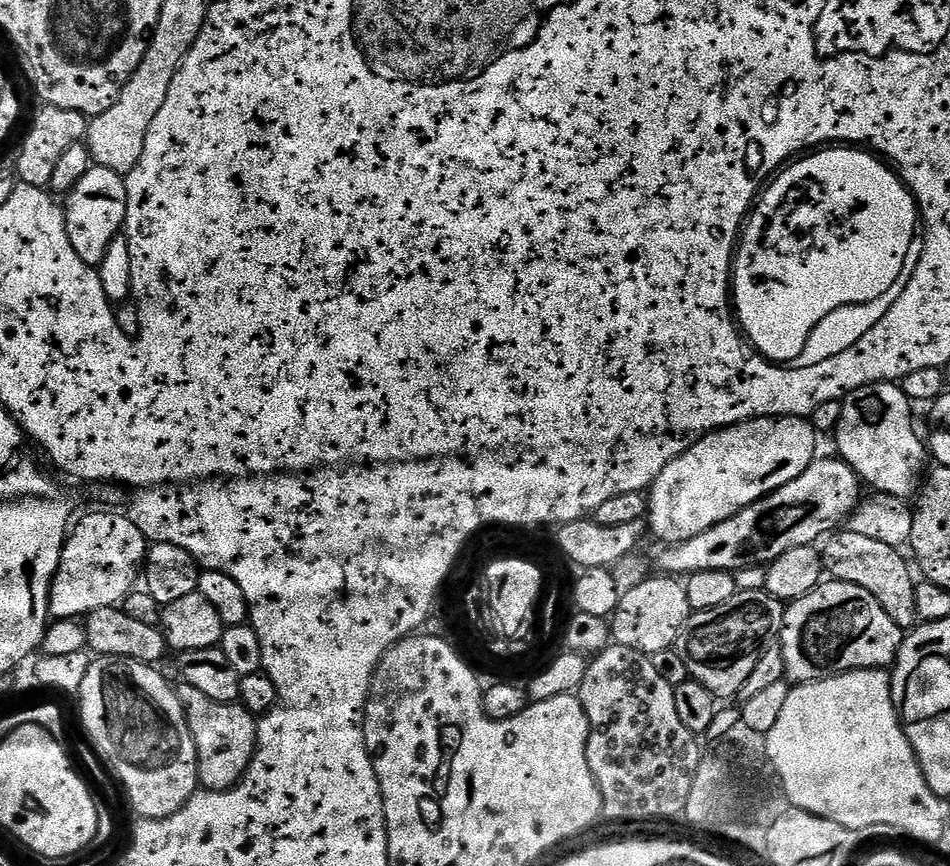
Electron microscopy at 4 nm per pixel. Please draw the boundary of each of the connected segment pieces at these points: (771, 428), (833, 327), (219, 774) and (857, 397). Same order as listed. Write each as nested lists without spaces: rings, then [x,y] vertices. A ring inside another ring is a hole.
[[[762,416],[754,420],[744,420],[740,424],[732,424],[729,428],[719,428],[717,432],[711,432],[708,436],[702,437],[698,442],[694,442],[694,446],[690,446],[682,455],[674,458],[674,462],[670,462],[666,466],[666,470],[662,470],[662,474],[658,474],[658,478],[647,493],[648,514],[646,524],[650,529],[651,535],[653,532],[658,539],[665,540],[663,543],[668,546],[681,544],[706,530],[710,530],[714,526],[718,526],[722,522],[726,522],[731,516],[737,516],[743,508],[748,508],[754,502],[761,500],[763,496],[769,496],[771,492],[778,491],[794,478],[798,478],[798,474],[805,472],[812,465],[812,461],[817,459],[816,439],[818,439],[816,429],[812,427],[807,419],[798,416]]]
[[[828,146],[800,159],[789,163],[763,189],[762,195],[751,209],[734,252],[734,275],[730,284],[734,289],[734,312],[747,343],[751,347],[753,344],[756,347],[753,349],[766,360],[799,358],[800,364],[809,364],[824,360],[824,356],[832,356],[832,352],[840,352],[840,348],[852,344],[852,340],[860,336],[860,327],[854,323],[850,314],[851,304],[876,300],[876,296],[880,296],[880,292],[884,292],[884,288],[888,288],[888,284],[896,280],[896,272],[900,272],[900,260],[904,260],[904,252],[908,252],[908,239],[912,237],[912,200],[908,200],[908,192],[904,192],[904,188],[900,188],[900,184],[896,184],[896,180],[892,180],[888,172],[884,172],[882,159],[877,158],[871,151],[861,150],[856,146]]]
[[[181,683],[176,688],[176,693],[184,707],[190,734],[194,738],[199,783],[210,792],[224,792],[227,788],[233,788],[243,780],[252,755],[256,753],[257,717],[239,703],[214,702],[206,698],[202,690],[194,690],[194,686],[186,683]]]
[[[885,382],[882,384],[867,384],[858,390],[854,390],[842,401],[842,418],[838,422],[834,439],[839,459],[845,460],[847,464],[856,471],[865,485],[872,487],[873,493],[885,498],[895,498],[907,501],[915,497],[922,487],[922,481],[926,476],[924,458],[926,460],[926,444],[912,425],[913,401],[908,399],[903,387],[896,382]]]

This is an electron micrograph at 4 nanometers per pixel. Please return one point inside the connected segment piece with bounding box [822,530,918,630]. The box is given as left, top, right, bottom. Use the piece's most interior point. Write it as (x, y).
(881, 570)

